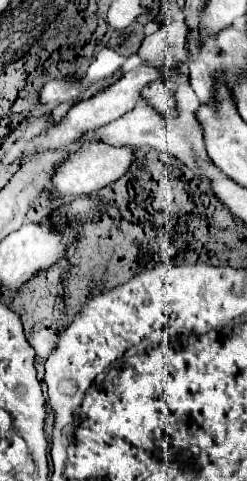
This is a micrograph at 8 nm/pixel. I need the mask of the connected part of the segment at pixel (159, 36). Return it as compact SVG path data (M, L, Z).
M169 20L159 30L147 36L139 48L139 56L145 64L153 64L165 72L173 72L173 64L185 60L185 42L189 26L185 20Z

